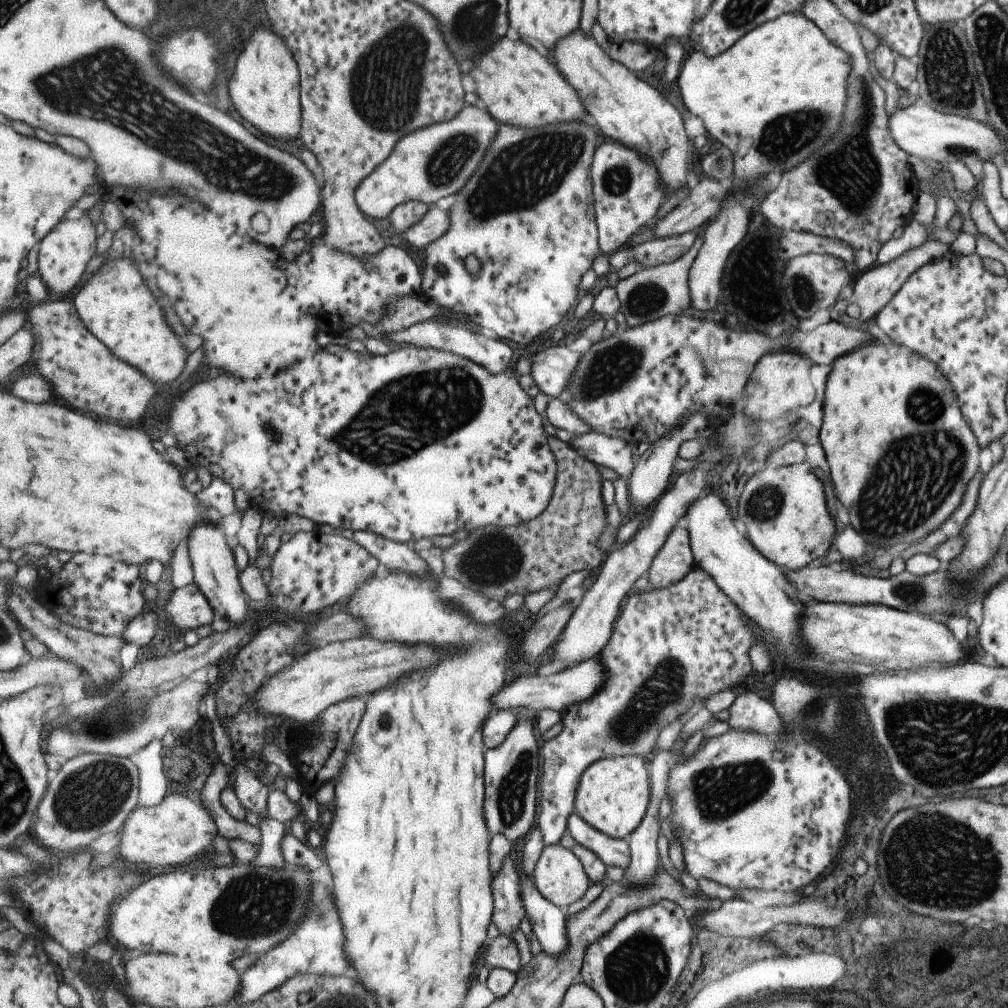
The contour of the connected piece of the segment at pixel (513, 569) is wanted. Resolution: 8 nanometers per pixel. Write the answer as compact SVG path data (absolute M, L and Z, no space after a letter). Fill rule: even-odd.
M549 437L550 447L558 460L558 476L550 506L542 515L518 525L506 527L489 526L468 532L466 539L456 541L444 549L441 555L445 576L459 580L461 584L473 588L488 597L501 600L508 595L527 596L531 592L557 587L569 574L579 570L597 570L603 566L608 554L598 546L598 541L609 525L608 502L604 500L602 482L597 465L587 460L571 444L559 438Z

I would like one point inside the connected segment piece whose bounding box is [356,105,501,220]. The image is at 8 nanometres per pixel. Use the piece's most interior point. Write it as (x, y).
(431, 163)

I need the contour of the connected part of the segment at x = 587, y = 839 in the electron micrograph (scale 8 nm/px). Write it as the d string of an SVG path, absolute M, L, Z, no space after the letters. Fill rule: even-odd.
M577 812L570 816L568 830L577 843L590 848L607 866L620 866L626 870L630 865L632 852L628 840L607 836Z

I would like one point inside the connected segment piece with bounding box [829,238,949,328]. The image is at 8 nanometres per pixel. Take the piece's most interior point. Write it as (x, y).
(873, 289)

